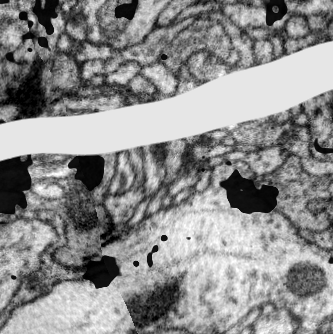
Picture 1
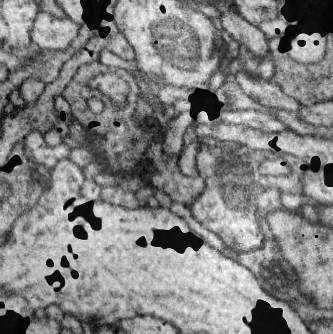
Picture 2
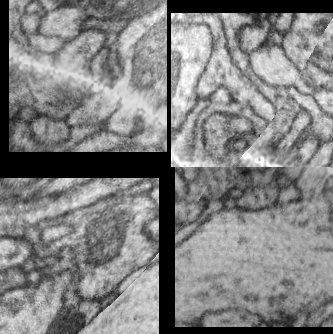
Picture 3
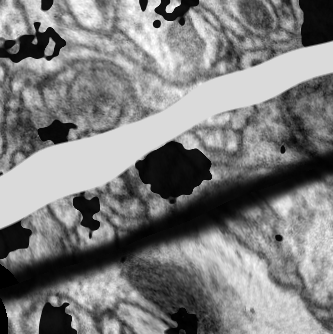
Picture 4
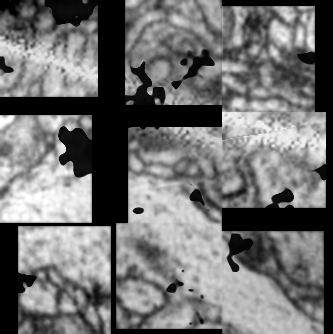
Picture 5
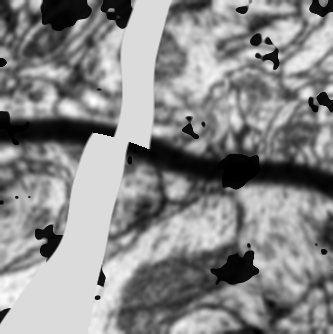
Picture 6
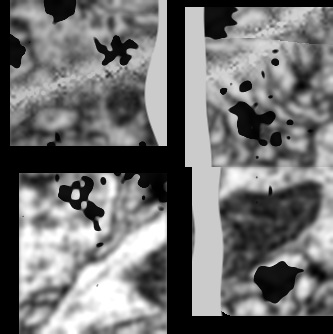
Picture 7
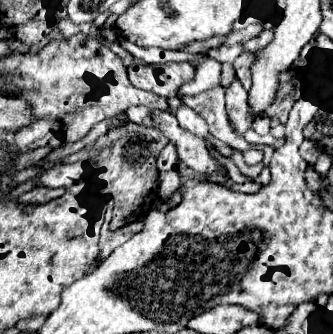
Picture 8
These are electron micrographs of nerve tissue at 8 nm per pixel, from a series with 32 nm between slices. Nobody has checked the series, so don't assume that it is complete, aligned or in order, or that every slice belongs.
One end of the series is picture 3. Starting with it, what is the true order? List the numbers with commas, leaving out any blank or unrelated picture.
3, 2, 5, 1, 4, 6, 7, 8

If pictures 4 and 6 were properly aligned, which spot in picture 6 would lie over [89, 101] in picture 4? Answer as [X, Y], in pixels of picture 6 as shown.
[258, 100]

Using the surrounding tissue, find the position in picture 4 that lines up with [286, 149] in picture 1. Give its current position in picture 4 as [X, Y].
[28, 144]

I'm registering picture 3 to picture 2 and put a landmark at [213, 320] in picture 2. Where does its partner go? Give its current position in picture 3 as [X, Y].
[146, 332]

